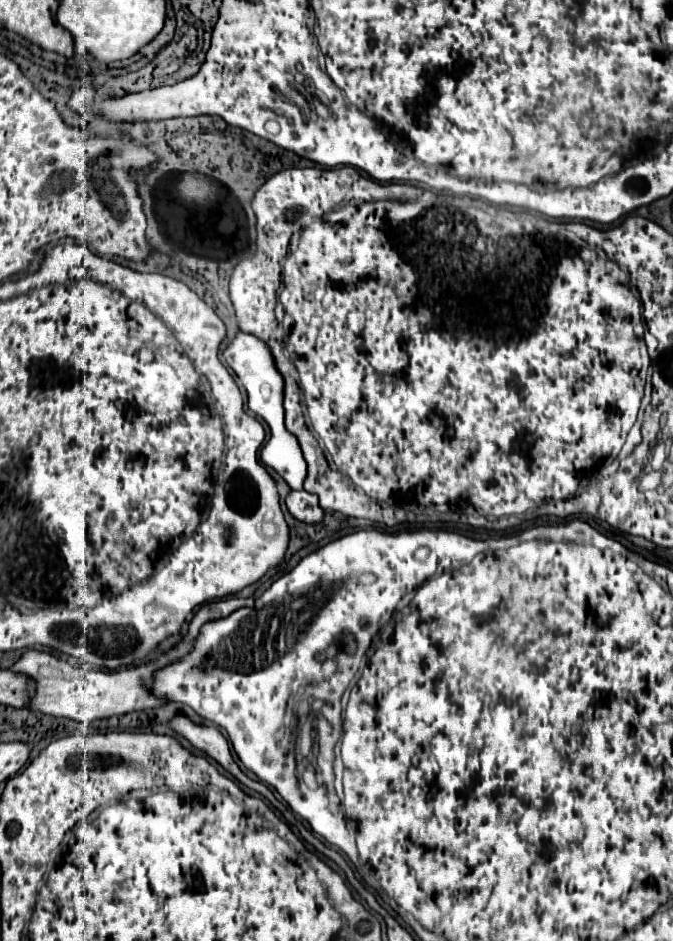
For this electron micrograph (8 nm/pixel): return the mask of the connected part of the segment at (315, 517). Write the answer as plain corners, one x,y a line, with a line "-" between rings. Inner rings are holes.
289,491
285,505
297,521
317,523
317,521
323,519
323,509
319,507
317,497
307,493
307,491

